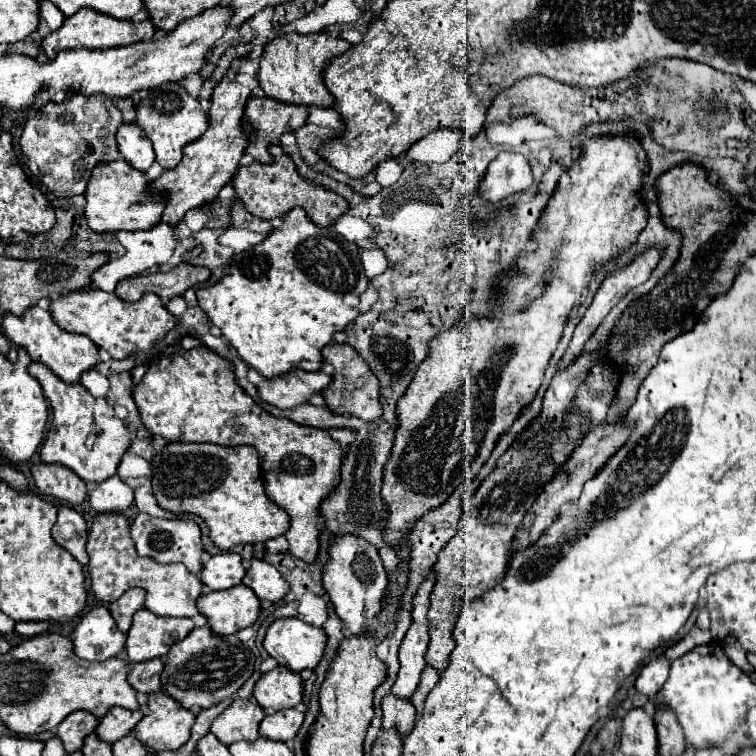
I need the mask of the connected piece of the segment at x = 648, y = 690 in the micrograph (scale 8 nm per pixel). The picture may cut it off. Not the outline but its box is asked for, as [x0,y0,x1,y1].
[636,657,670,697]

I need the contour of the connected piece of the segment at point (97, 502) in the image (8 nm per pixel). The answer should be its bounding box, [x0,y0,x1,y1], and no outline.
[88,477,134,513]

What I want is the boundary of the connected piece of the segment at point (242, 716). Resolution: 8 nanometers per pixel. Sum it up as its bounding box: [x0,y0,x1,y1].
[210,697,264,745]

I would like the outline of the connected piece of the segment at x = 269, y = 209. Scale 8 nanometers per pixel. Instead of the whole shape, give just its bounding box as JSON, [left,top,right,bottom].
[232,145,348,227]

